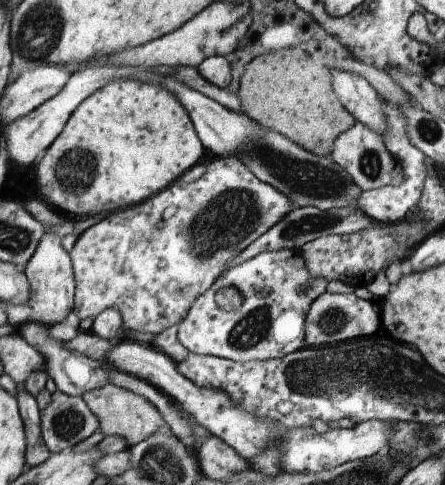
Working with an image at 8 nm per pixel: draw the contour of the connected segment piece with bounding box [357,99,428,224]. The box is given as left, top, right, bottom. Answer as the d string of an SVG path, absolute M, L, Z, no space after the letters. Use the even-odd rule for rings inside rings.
M382 99L381 111L385 114L386 119L385 146L401 164L404 172L404 181L398 187L386 185L377 189L362 191L358 197L357 206L370 218L380 222L380 224L393 224L404 220L406 212L419 204L423 184L428 175L425 164L425 158L427 156L411 143L406 115L398 105L393 105L385 99Z

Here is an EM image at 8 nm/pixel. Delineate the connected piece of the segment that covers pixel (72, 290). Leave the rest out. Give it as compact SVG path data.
M45 232L25 267L31 299L21 305L8 305L5 308L8 324L16 328L26 323L37 322L48 328L62 322L73 310L76 301L76 274L72 272L72 258L62 246L62 236Z

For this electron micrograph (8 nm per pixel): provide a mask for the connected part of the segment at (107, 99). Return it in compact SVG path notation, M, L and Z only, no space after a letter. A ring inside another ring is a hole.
M114 79L78 105L62 132L47 148L36 168L38 189L48 198L48 205L70 216L120 210L168 188L186 168L196 164L205 147L200 141L189 111L170 89L140 79Z

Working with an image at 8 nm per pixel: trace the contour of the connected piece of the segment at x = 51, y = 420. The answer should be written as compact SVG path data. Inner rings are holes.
M60 391L51 394L52 400L39 411L41 414L41 435L51 454L72 449L79 442L92 436L100 426L100 419L83 397L71 397Z

